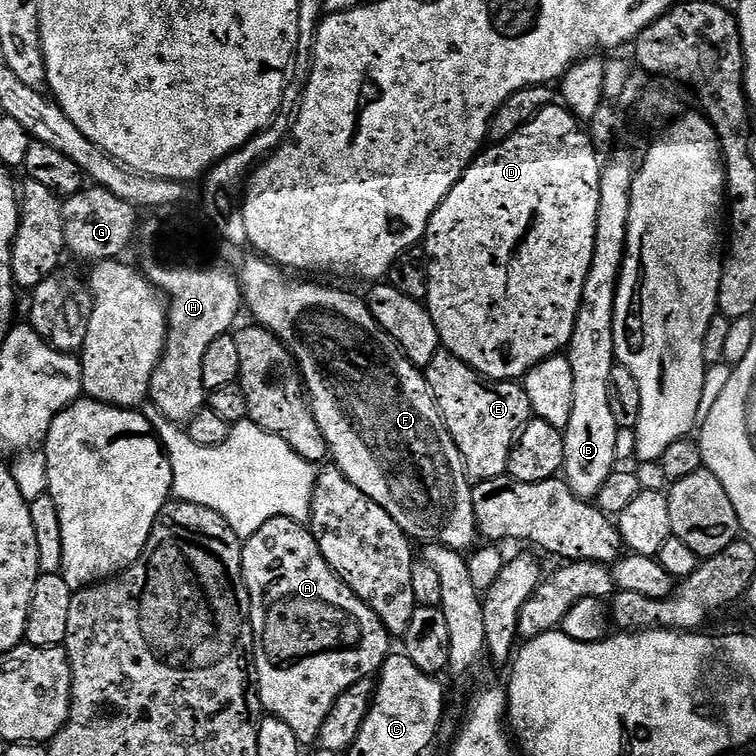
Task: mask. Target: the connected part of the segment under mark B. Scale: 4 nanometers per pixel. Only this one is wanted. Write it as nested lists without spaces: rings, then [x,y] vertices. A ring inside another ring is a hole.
[[[604,208],[604,220],[598,220],[596,223],[596,241],[592,261],[582,290],[580,309],[576,314],[572,337],[566,349],[570,370],[574,376],[574,398],[570,406],[570,420],[562,429],[564,434],[562,476],[571,492],[586,501],[595,498],[598,490],[602,488],[602,482],[606,482],[608,475],[617,467],[616,435],[618,435],[618,429],[614,422],[614,414],[610,414],[608,387],[610,386],[610,370],[614,367],[612,315],[616,305],[616,285],[620,279],[620,265],[624,262],[624,239],[627,233],[628,219],[624,216],[624,212],[620,212],[620,208],[616,208],[616,212],[608,212],[608,208]]]

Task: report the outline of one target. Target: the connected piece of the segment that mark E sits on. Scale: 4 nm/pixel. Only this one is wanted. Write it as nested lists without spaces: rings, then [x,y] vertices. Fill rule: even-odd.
[[[441,350],[423,369],[424,380],[432,391],[435,411],[444,419],[464,464],[480,480],[495,480],[508,470],[508,455],[520,429],[533,419],[530,400],[519,383],[489,380],[475,372],[454,353]]]

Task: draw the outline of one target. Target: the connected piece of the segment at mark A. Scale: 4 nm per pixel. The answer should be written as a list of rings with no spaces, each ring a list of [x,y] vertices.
[[[279,516],[273,520],[267,520],[260,529],[247,537],[243,541],[242,551],[240,553],[240,570],[244,587],[248,590],[250,597],[250,615],[252,617],[252,635],[254,637],[254,651],[252,654],[252,663],[254,665],[254,688],[258,693],[258,704],[261,709],[269,716],[274,716],[282,722],[290,726],[290,730],[294,732],[300,742],[306,740],[315,741],[320,735],[320,727],[322,722],[326,720],[326,714],[330,714],[330,710],[334,706],[334,702],[342,693],[351,688],[352,685],[361,683],[368,676],[379,671],[390,655],[388,649],[388,640],[390,634],[384,629],[384,623],[374,614],[374,610],[370,610],[370,606],[363,604],[345,584],[340,581],[334,574],[332,567],[326,562],[326,558],[322,558],[322,554],[316,545],[316,539],[312,537],[311,531],[301,521],[291,520],[285,516]]]

